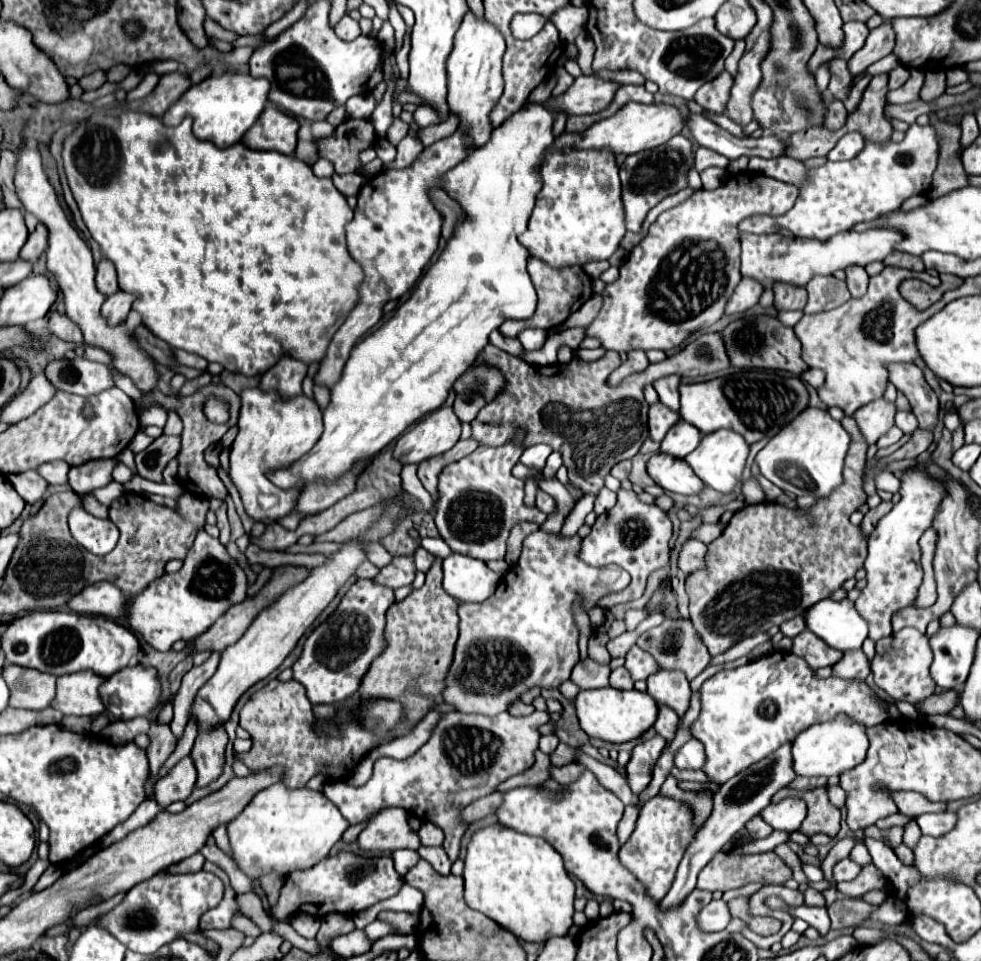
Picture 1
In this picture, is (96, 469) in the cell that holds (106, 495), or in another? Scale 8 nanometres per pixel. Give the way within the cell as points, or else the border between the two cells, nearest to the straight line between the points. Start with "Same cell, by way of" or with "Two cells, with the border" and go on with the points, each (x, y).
Two cells, with the border (92, 494), (93, 490), (104, 488), (113, 481)

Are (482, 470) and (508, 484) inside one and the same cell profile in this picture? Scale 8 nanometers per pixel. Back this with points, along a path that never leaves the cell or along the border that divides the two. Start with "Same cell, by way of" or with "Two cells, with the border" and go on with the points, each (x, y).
Same cell, by way of (478, 475), (494, 477)

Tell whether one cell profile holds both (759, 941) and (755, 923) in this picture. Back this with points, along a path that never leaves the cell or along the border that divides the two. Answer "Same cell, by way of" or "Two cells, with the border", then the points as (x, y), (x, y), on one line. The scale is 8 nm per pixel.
Two cells, with the border (746, 927), (749, 927), (753, 932), (756, 932), (758, 935)

